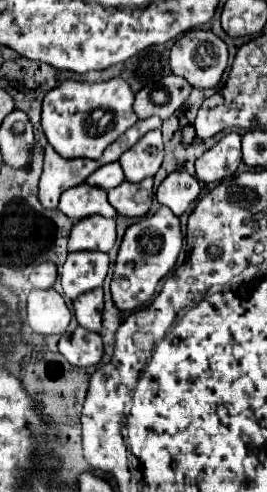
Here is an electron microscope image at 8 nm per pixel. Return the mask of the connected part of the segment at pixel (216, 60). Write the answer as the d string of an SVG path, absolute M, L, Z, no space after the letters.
M189 31L175 41L171 47L171 71L187 79L193 87L213 89L221 81L227 67L227 45L211 31Z

